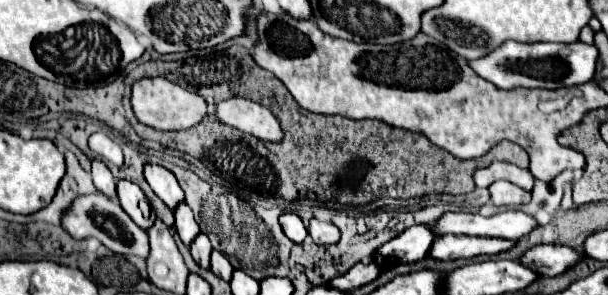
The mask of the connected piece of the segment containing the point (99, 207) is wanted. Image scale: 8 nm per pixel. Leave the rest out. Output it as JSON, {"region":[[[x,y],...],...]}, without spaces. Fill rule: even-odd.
{"region":[[[91,194],[91,196],[79,196],[71,210],[63,216],[63,220],[73,220],[73,232],[69,232],[73,238],[81,240],[81,238],[97,238],[101,240],[111,252],[115,254],[133,254],[139,258],[147,258],[149,256],[149,238],[147,238],[147,230],[139,228],[127,214],[125,210],[109,200],[105,194]]]}

